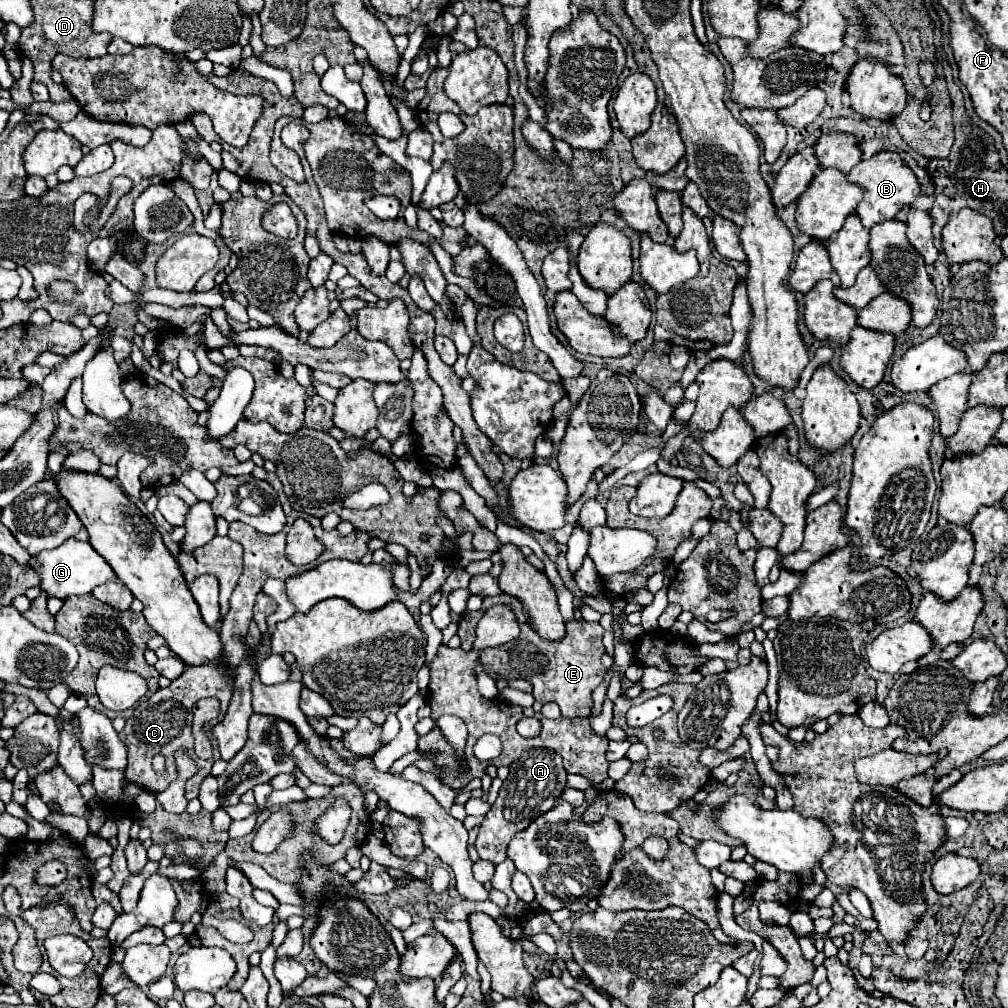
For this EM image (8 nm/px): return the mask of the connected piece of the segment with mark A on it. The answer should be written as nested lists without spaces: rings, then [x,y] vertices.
[[[532,748],[526,750],[518,762],[510,764],[510,774],[504,780],[496,802],[492,804],[490,812],[486,814],[484,822],[480,824],[480,832],[476,838],[476,850],[482,860],[492,862],[494,866],[506,860],[506,846],[510,844],[510,838],[524,830],[534,818],[554,808],[554,804],[560,800],[562,790],[566,788],[566,770],[562,766],[562,758],[548,748]]]

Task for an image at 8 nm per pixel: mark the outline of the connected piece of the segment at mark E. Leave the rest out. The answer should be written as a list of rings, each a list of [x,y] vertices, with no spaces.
[[[518,602],[516,608],[516,620],[520,620],[520,636],[496,646],[496,648],[484,648],[480,652],[480,662],[484,670],[492,678],[524,678],[532,684],[532,694],[542,704],[556,702],[560,706],[562,716],[566,718],[588,718],[592,712],[592,690],[604,680],[606,668],[602,666],[602,626],[598,622],[584,622],[584,620],[572,620],[566,624],[566,638],[562,642],[546,642],[544,638],[538,638],[534,630],[530,630],[526,622],[526,614]]]

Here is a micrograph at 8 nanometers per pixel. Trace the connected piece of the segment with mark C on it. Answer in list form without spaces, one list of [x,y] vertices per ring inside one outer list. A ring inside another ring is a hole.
[[[232,522],[232,524],[230,524],[230,534],[228,534],[228,536],[244,548],[244,562],[242,562],[244,570],[242,570],[242,576],[240,576],[240,580],[238,580],[238,586],[236,586],[234,592],[232,592],[232,598],[230,598],[230,612],[228,612],[226,618],[222,620],[222,628],[220,628],[222,652],[220,652],[220,656],[218,656],[214,662],[202,664],[202,666],[198,666],[198,668],[194,668],[194,670],[188,666],[188,668],[184,670],[184,674],[182,674],[178,680],[174,680],[168,688],[160,688],[150,700],[144,700],[144,702],[136,704],[134,716],[126,722],[124,730],[120,732],[120,738],[124,738],[124,744],[128,746],[128,774],[126,774],[128,782],[138,784],[138,786],[142,786],[142,788],[146,788],[148,792],[154,792],[154,794],[160,792],[160,790],[164,790],[164,788],[168,786],[168,782],[172,782],[172,780],[176,778],[176,768],[174,768],[174,758],[172,758],[172,754],[174,754],[178,748],[186,748],[190,754],[194,754],[195,756],[195,753],[192,752],[192,744],[190,744],[192,704],[198,702],[198,700],[202,700],[202,698],[206,698],[206,696],[214,696],[214,698],[220,700],[220,714],[218,714],[218,718],[216,718],[214,722],[220,722],[220,720],[224,718],[226,708],[228,708],[228,702],[230,702],[230,694],[232,694],[232,690],[234,690],[234,670],[236,670],[238,662],[244,658],[248,624],[250,624],[250,620],[252,620],[252,606],[254,606],[256,594],[258,594],[258,592],[262,590],[262,586],[264,586],[264,580],[268,580],[268,578],[288,580],[290,576],[298,576],[298,574],[302,574],[302,572],[306,572],[306,570],[316,568],[320,562],[334,560],[334,558],[336,558],[336,560],[360,560],[360,558],[368,552],[366,542],[370,540],[370,534],[358,534],[358,532],[352,532],[350,536],[342,538],[342,536],[336,534],[334,530],[332,530],[332,536],[330,536],[330,534],[324,534],[324,532],[320,530],[320,534],[318,534],[320,538],[318,538],[318,540],[324,544],[324,552],[322,552],[314,562],[310,562],[308,566],[294,566],[294,564],[288,562],[288,558],[286,558],[286,554],[284,554],[284,550],[286,550],[286,532],[280,532],[280,534],[274,534],[274,536],[266,536],[266,534],[256,532],[254,528],[250,528],[250,526],[246,526],[246,524]],[[156,754],[162,754],[162,756],[168,760],[166,776],[158,776],[158,774],[154,772],[154,768],[152,768],[152,756],[156,756]]]

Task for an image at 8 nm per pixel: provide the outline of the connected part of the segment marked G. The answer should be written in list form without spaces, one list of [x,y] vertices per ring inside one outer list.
[[[76,538],[66,540],[64,544],[60,544],[54,550],[46,550],[40,552],[36,556],[38,562],[38,576],[40,576],[40,590],[50,598],[60,598],[66,600],[70,596],[82,596],[82,594],[90,594],[96,586],[100,586],[102,582],[108,582],[114,576],[114,570],[110,570],[110,564],[88,544],[88,542],[80,542]]]

